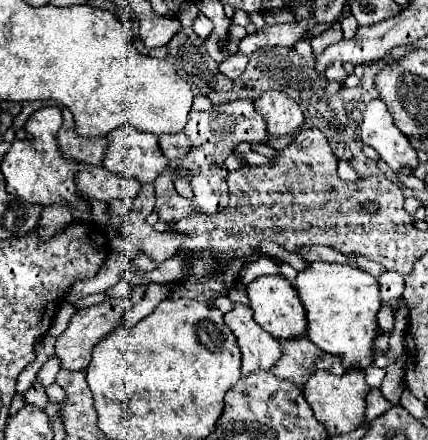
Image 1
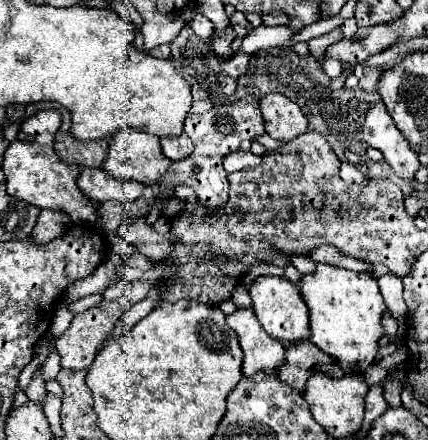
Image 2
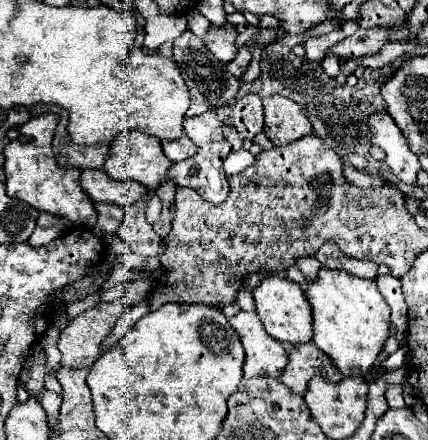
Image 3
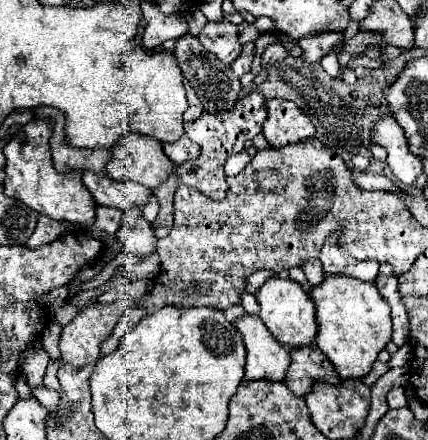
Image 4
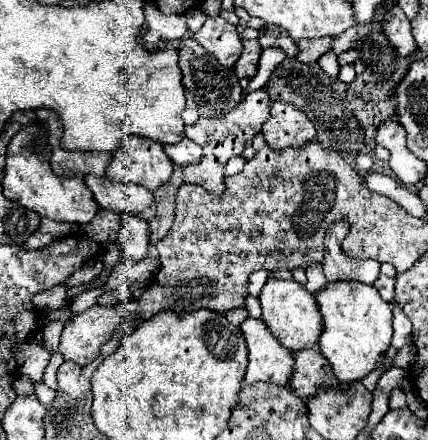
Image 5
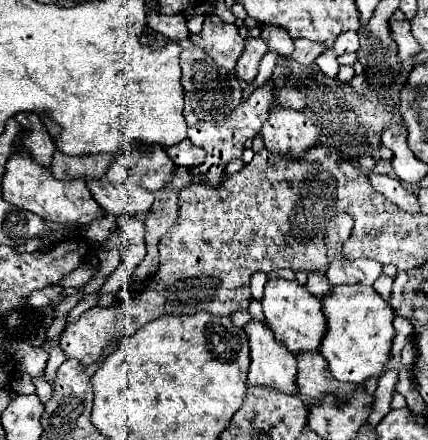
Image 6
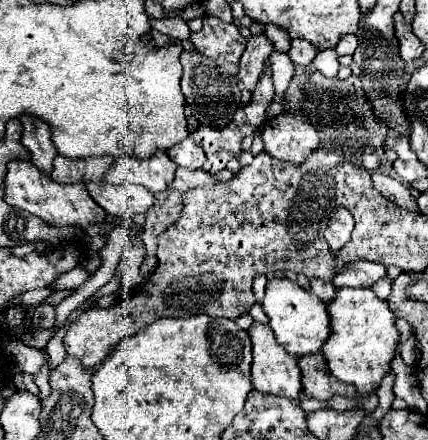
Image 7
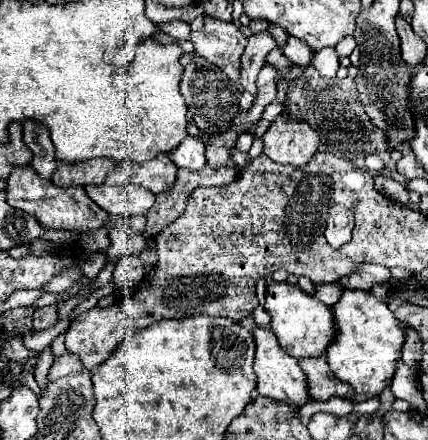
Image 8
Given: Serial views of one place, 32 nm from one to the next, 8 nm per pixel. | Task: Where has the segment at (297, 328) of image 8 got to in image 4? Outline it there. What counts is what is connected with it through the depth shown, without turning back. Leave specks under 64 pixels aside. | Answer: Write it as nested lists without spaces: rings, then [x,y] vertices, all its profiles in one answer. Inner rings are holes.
[[[268,278],[264,282],[264,286],[258,290],[256,300],[260,304],[260,318],[266,324],[266,328],[272,332],[272,336],[288,346],[288,348],[302,348],[302,346],[310,346],[316,340],[316,306],[312,304],[310,294],[294,280],[282,280],[282,278]]]

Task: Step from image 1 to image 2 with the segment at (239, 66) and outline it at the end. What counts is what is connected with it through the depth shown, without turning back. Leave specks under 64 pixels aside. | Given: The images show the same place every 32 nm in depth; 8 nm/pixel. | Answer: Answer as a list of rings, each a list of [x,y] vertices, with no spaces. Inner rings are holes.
[[[240,50],[240,52],[236,52],[236,56],[232,56],[232,60],[222,62],[222,70],[224,70],[228,76],[238,78],[238,76],[242,76],[242,74],[246,72],[248,62],[250,62],[250,56],[248,56],[244,50]]]

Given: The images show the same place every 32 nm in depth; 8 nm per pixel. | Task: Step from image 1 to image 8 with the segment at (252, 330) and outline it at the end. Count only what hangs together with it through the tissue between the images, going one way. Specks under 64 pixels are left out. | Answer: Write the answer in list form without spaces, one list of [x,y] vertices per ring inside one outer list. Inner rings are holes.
[[[256,328],[254,330],[256,336],[256,360],[254,360],[254,372],[258,374],[258,386],[256,392],[260,396],[266,396],[270,400],[300,408],[304,404],[308,404],[312,398],[308,394],[308,384],[306,384],[306,374],[304,370],[298,366],[298,360],[292,360],[292,356],[288,356],[276,336],[272,334],[272,330],[264,330],[264,328]]]

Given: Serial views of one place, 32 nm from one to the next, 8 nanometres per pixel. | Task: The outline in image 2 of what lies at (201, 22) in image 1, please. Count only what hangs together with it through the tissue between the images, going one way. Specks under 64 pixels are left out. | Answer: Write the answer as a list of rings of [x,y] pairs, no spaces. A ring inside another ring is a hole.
[[[196,12],[194,18],[192,18],[190,28],[194,30],[194,34],[196,34],[198,38],[206,40],[206,38],[208,38],[208,32],[212,32],[212,22],[210,22],[206,16],[202,16],[200,12]]]

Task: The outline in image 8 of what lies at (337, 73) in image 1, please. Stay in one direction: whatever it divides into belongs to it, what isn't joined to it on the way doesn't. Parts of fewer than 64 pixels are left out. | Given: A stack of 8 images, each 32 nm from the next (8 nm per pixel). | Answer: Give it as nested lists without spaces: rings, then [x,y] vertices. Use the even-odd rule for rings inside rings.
[[[322,48],[312,54],[310,64],[324,76],[324,78],[334,78],[338,72],[338,56],[334,48]]]

